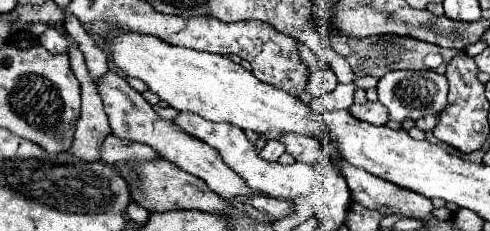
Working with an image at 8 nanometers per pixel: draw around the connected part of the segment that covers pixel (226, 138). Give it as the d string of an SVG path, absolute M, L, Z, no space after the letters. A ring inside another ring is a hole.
M181 112L177 118L175 118L175 124L179 128L183 128L187 134L191 136L197 136L199 140L207 142L209 146L217 148L223 156L223 162L233 168L245 182L249 188L255 188L255 190L261 190L269 196L275 196L275 198L305 198L309 192L313 192L317 186L319 186L319 172L309 166L309 164L303 164L303 162L295 162L295 164L289 164L289 166L283 166L279 162L267 162L263 158L259 158L255 146L247 140L245 132L235 128L233 124L219 124L219 122L207 122L203 120L201 116L195 116L191 112Z

